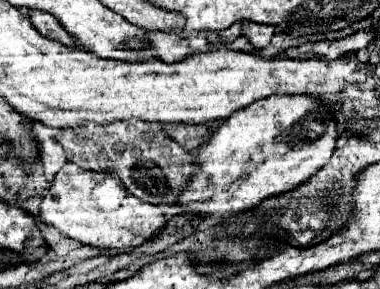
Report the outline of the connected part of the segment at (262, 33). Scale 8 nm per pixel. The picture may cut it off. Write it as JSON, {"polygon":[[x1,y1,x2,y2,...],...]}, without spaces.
{"polygon":[[242,22,242,34,252,42,254,48,264,48,270,44,270,38,274,36,276,28,270,24,254,24,254,22]]}

